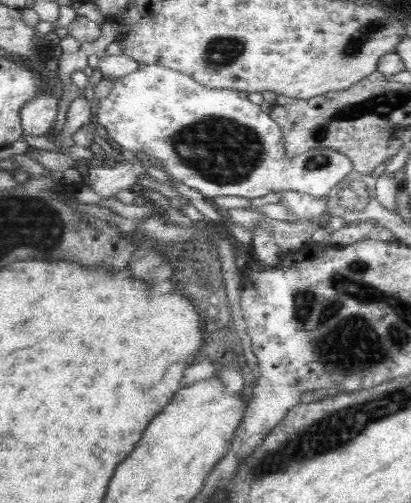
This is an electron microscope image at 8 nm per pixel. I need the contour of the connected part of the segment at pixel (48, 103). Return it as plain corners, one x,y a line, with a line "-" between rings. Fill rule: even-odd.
56,90
40,92
30,102
24,104
20,112
21,127
24,134
44,136
54,127
58,114
58,98

